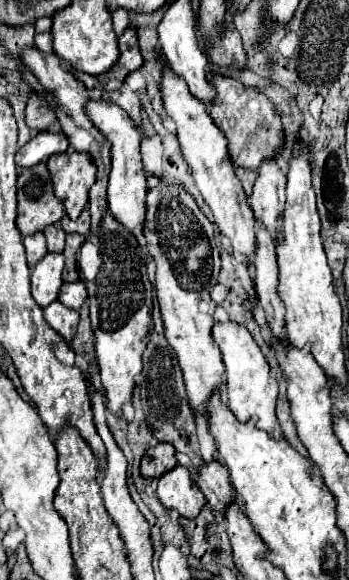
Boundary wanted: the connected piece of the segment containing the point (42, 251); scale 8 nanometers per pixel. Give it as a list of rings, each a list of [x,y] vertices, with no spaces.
[[[42,233],[24,237],[24,247],[26,247],[26,257],[28,257],[30,267],[34,267],[36,261],[40,261],[46,255],[46,241],[44,241]]]

